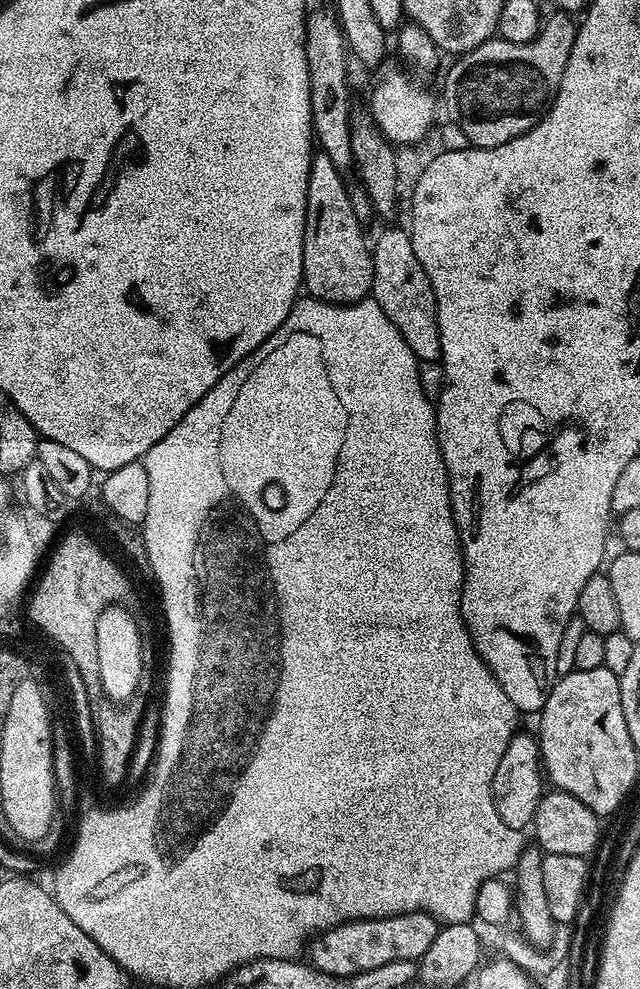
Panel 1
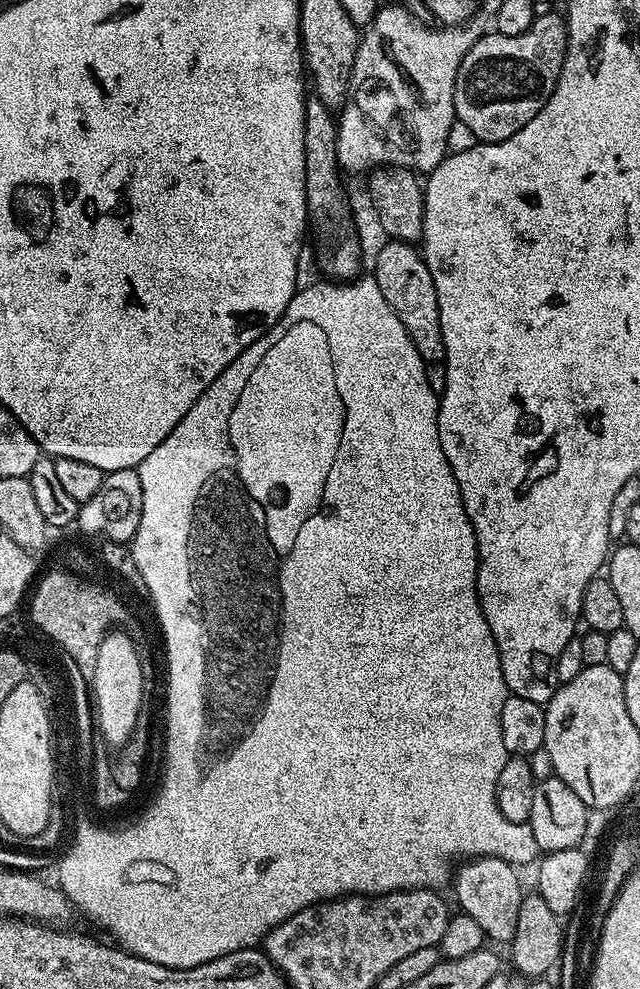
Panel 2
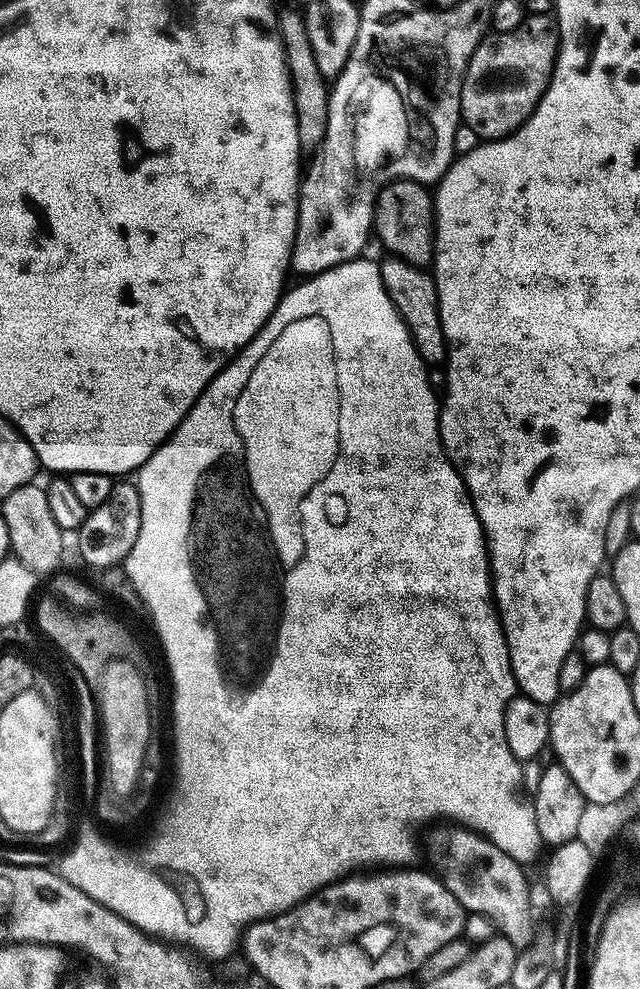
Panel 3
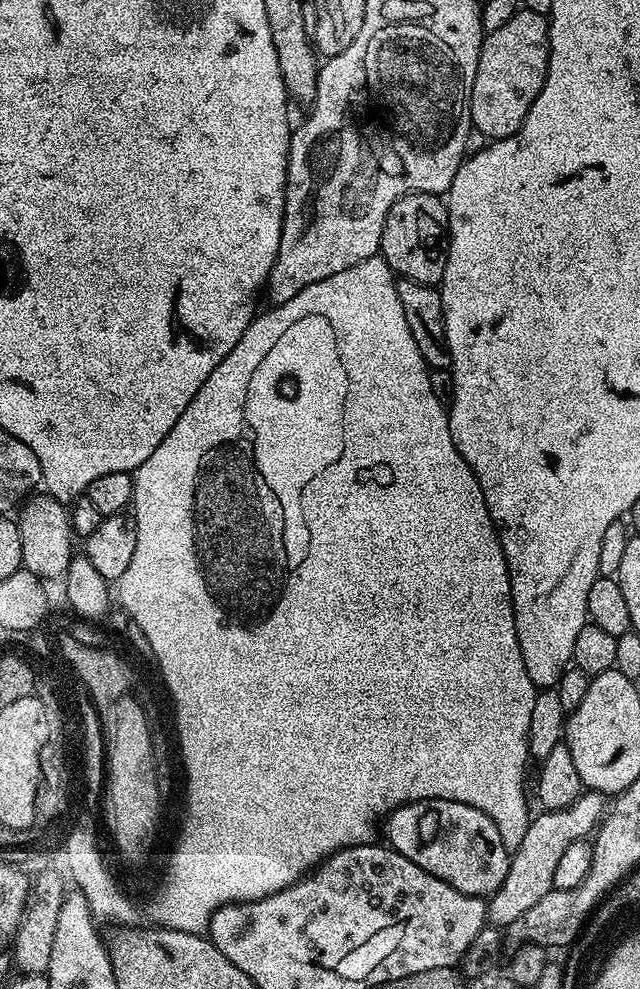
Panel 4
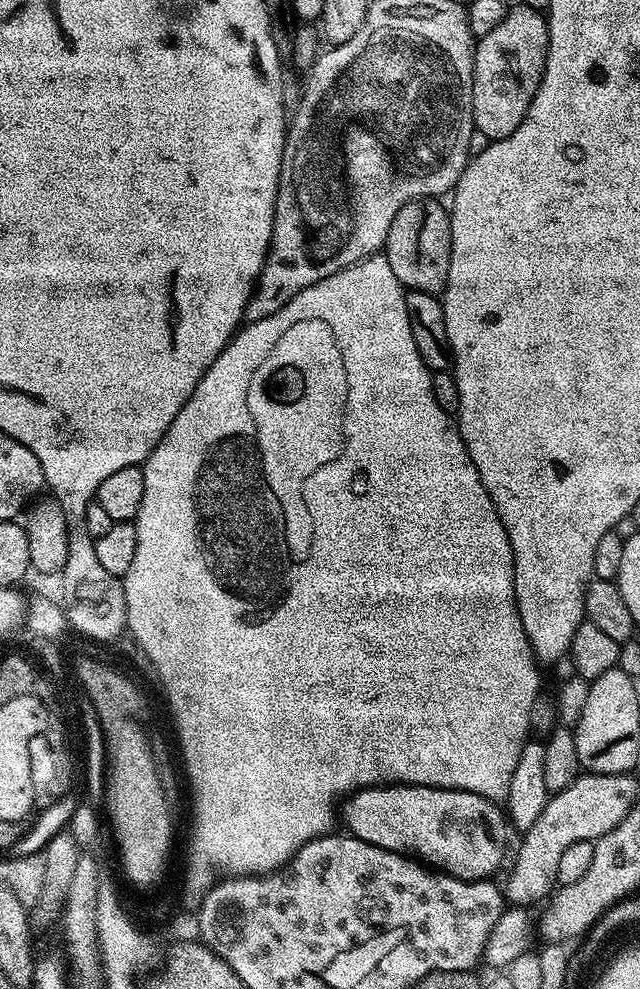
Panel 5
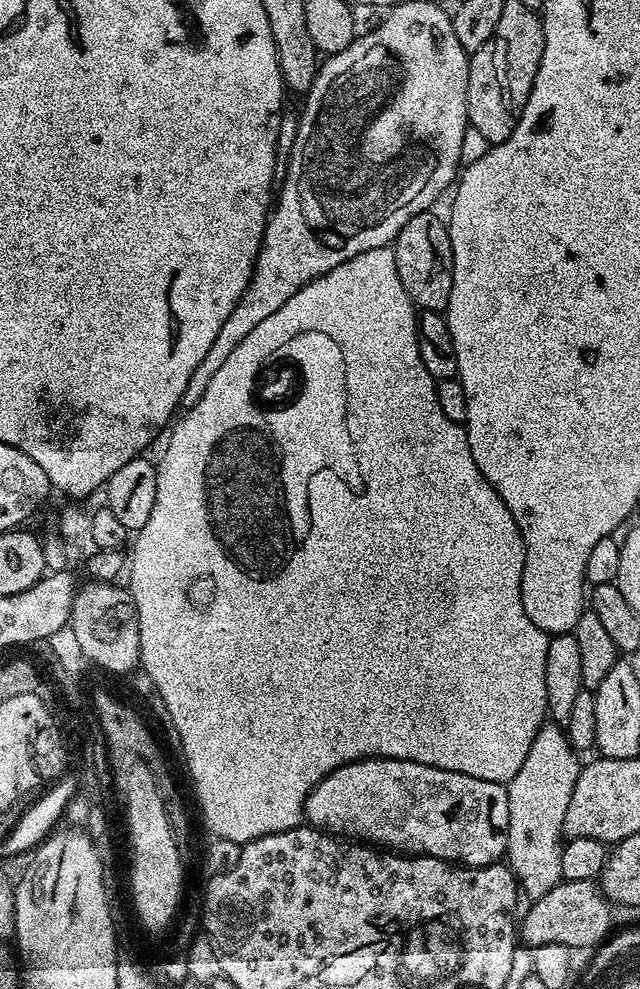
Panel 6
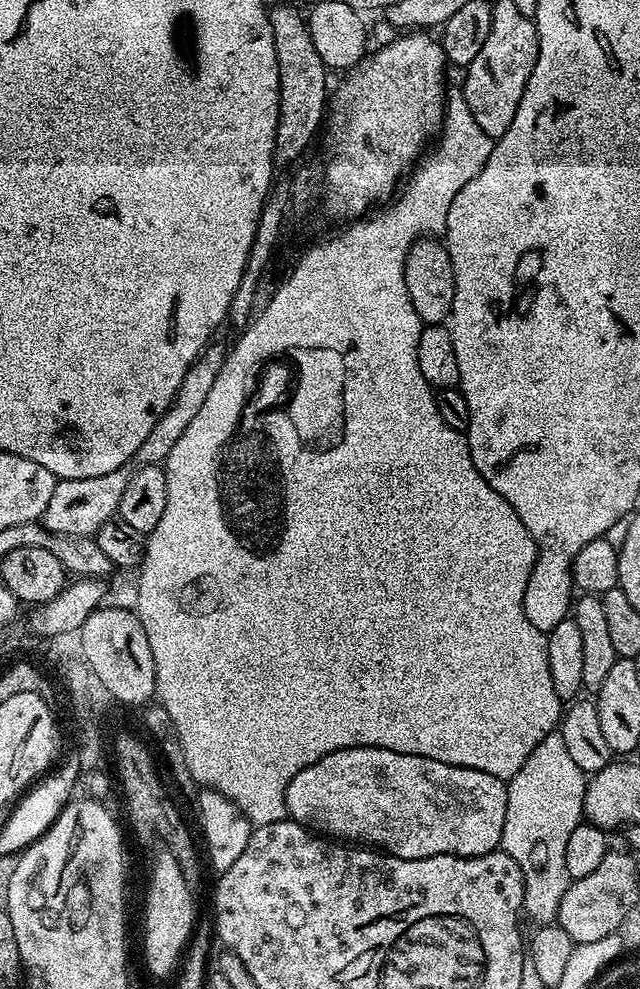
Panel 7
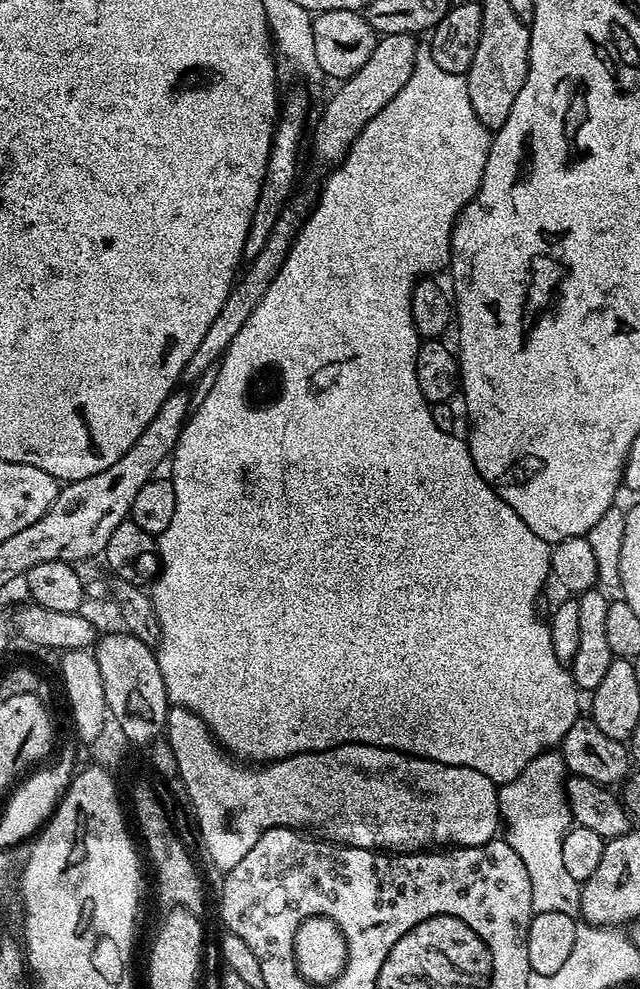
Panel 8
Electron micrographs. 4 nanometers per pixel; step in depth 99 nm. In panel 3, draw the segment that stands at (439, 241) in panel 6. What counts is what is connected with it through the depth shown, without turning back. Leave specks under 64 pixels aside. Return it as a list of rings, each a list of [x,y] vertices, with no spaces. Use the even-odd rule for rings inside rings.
[[[393,180],[376,198],[374,232],[384,243],[385,253],[427,269],[436,255],[436,205],[431,191],[415,180]]]

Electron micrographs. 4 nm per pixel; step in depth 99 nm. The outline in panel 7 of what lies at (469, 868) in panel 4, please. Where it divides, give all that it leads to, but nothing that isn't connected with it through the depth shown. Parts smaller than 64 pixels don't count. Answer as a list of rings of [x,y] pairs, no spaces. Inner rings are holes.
[[[343,748],[326,754],[318,762],[306,766],[306,770],[298,770],[298,774],[294,774],[294,778],[288,784],[284,801],[288,807],[287,815],[313,833],[323,834],[340,842],[359,842],[361,845],[383,850],[390,856],[417,860],[431,856],[481,856],[487,852],[497,851],[501,847],[503,820],[506,818],[507,788],[507,783],[494,774],[486,774],[482,770],[470,770],[462,766],[450,766],[446,762],[434,762],[434,758],[398,754],[394,750],[381,748]]]

